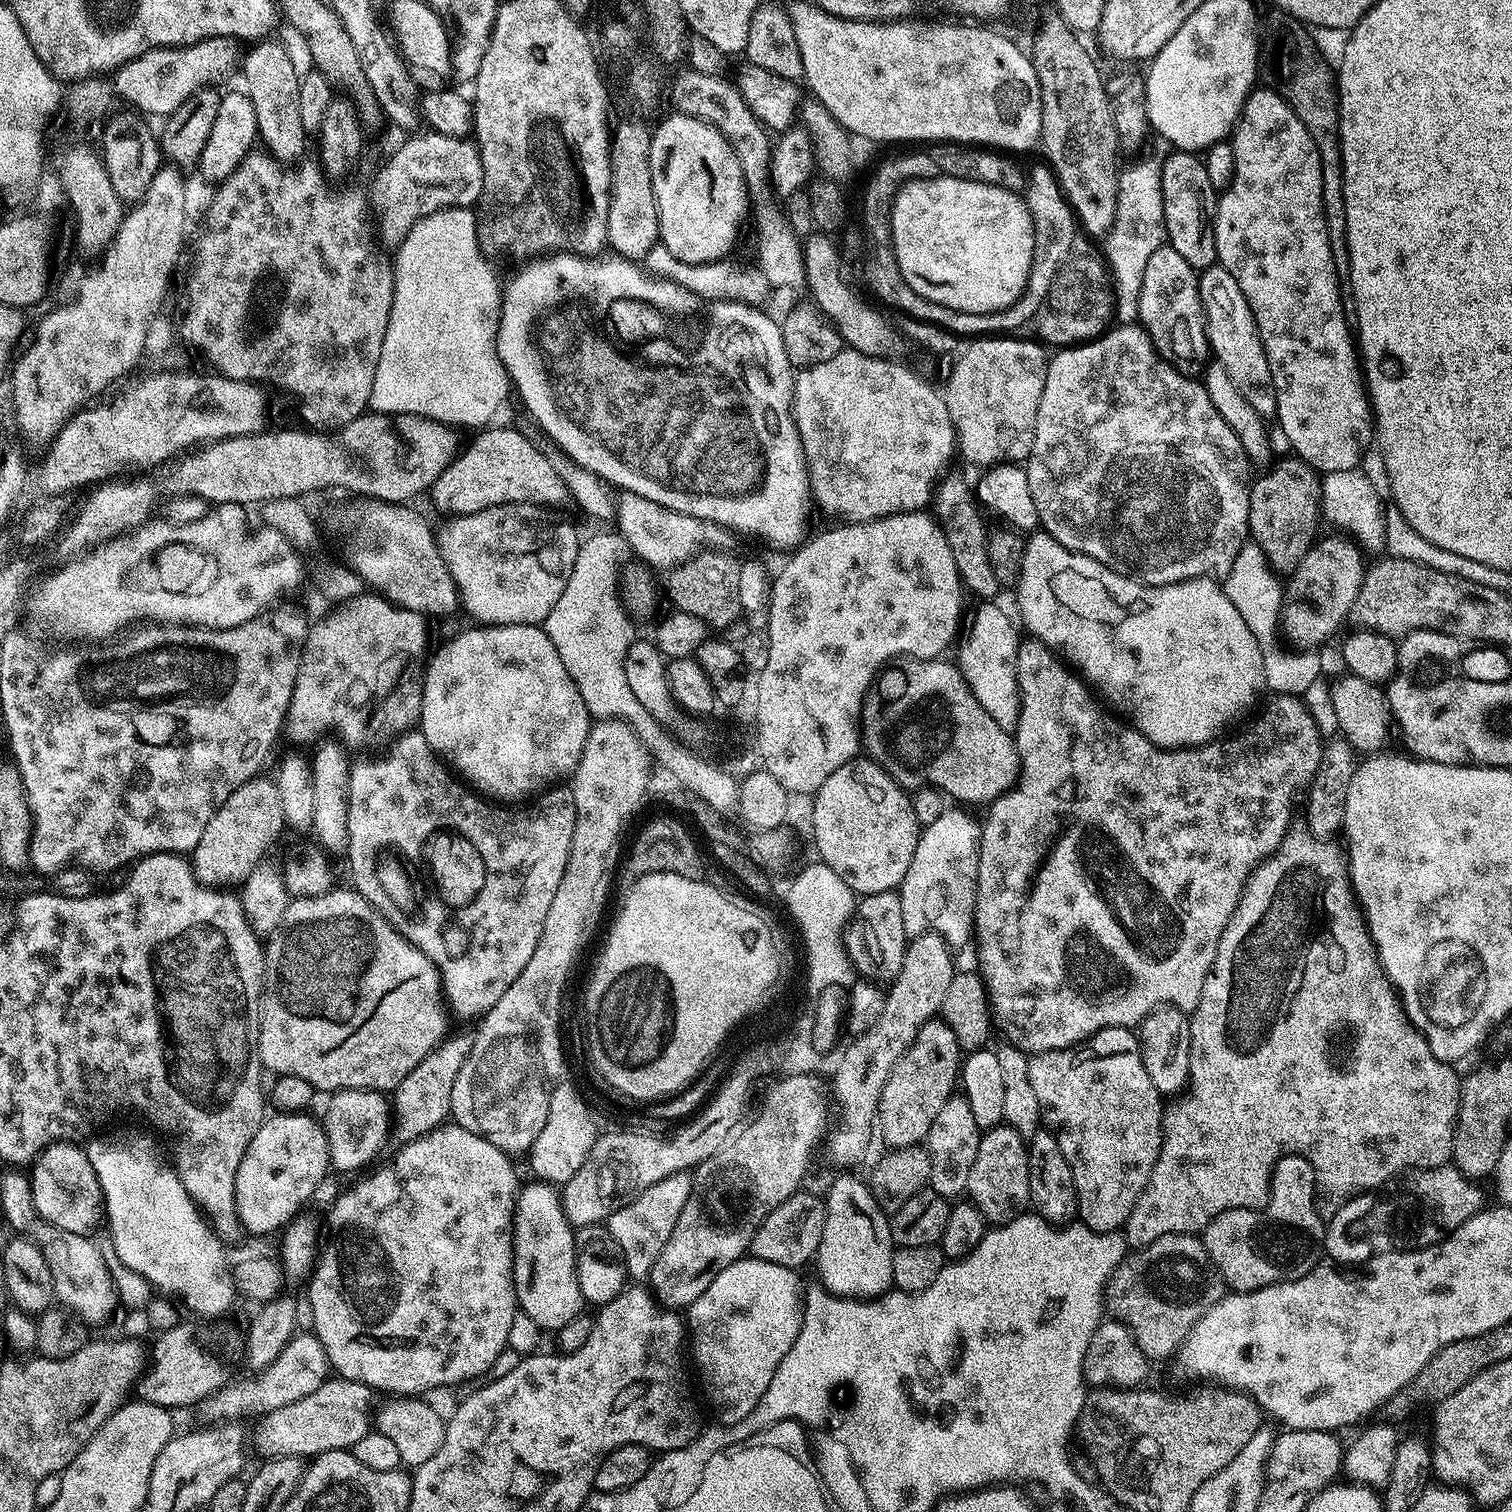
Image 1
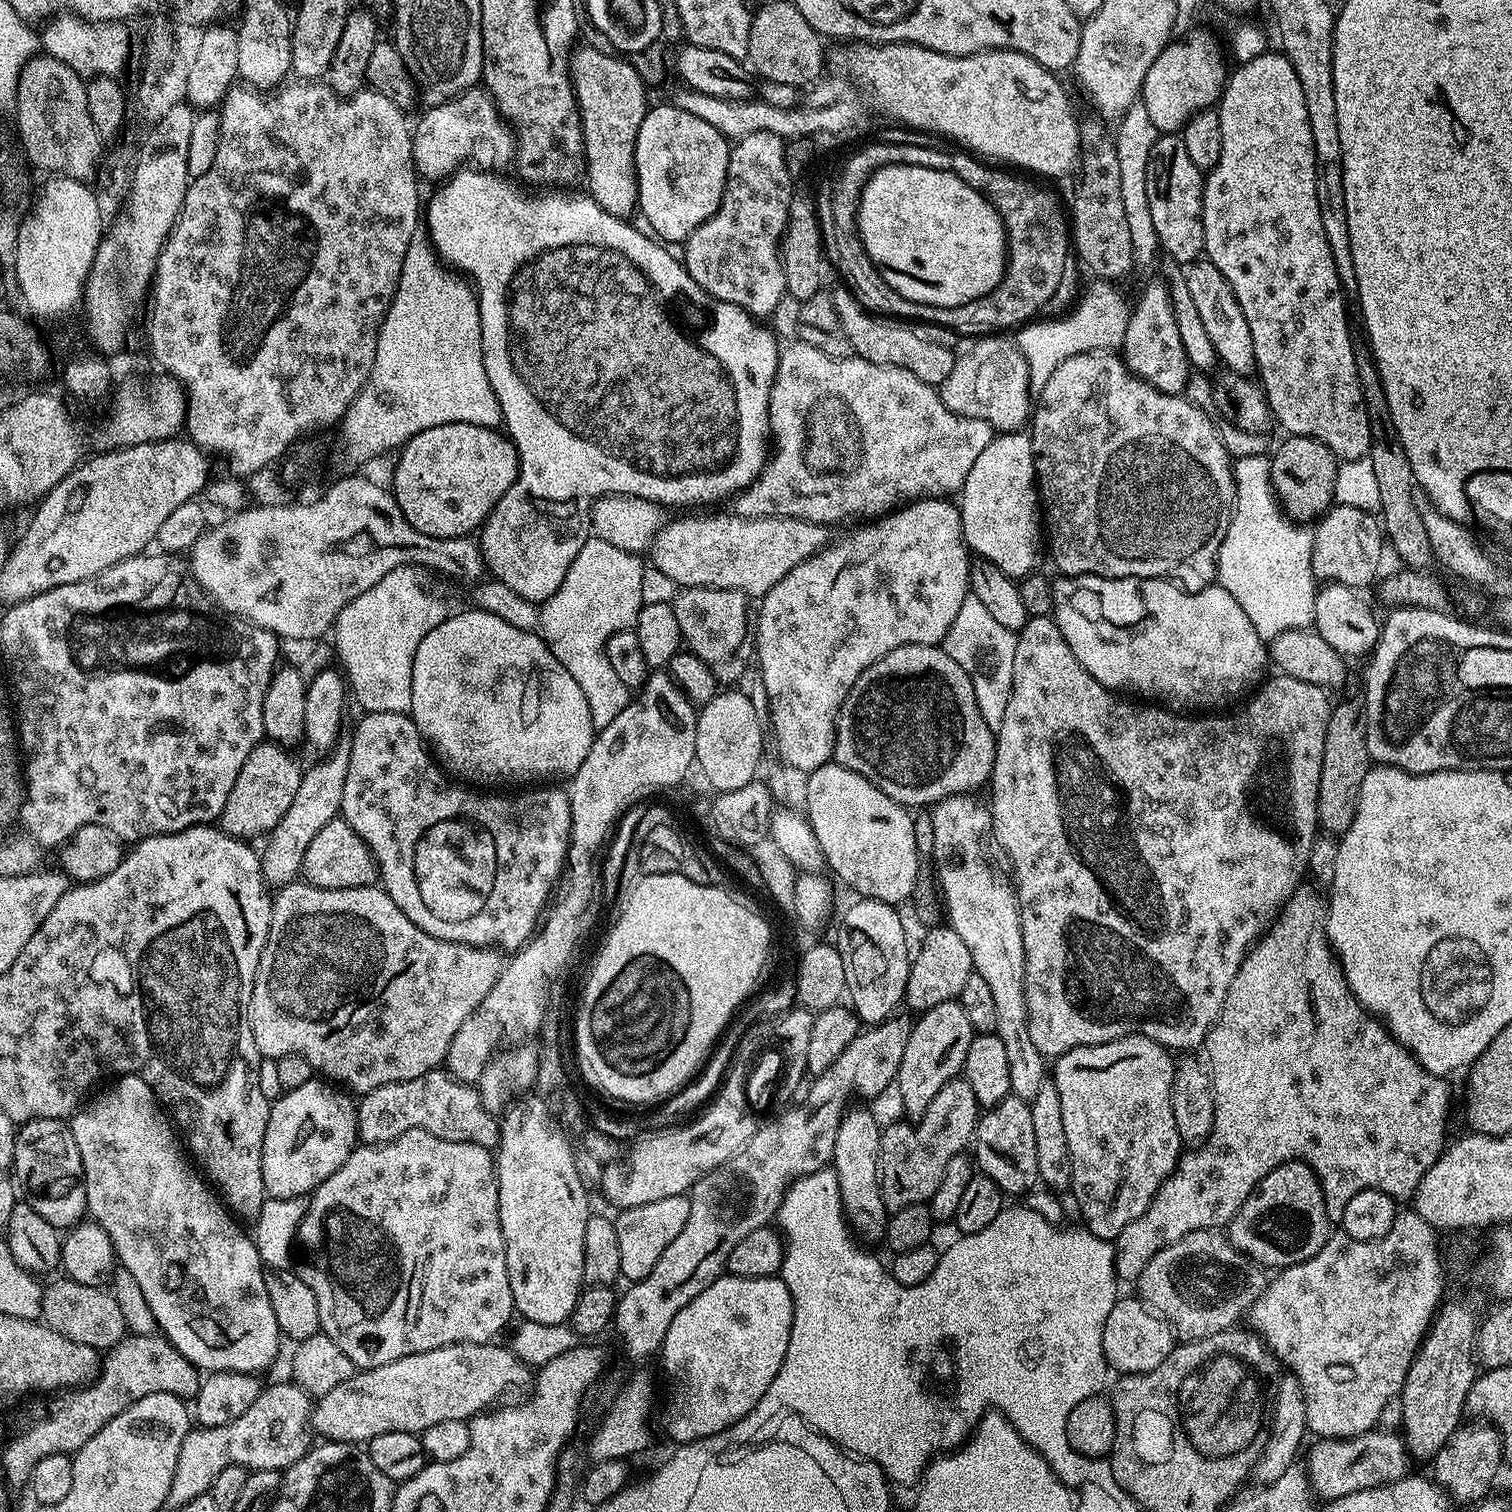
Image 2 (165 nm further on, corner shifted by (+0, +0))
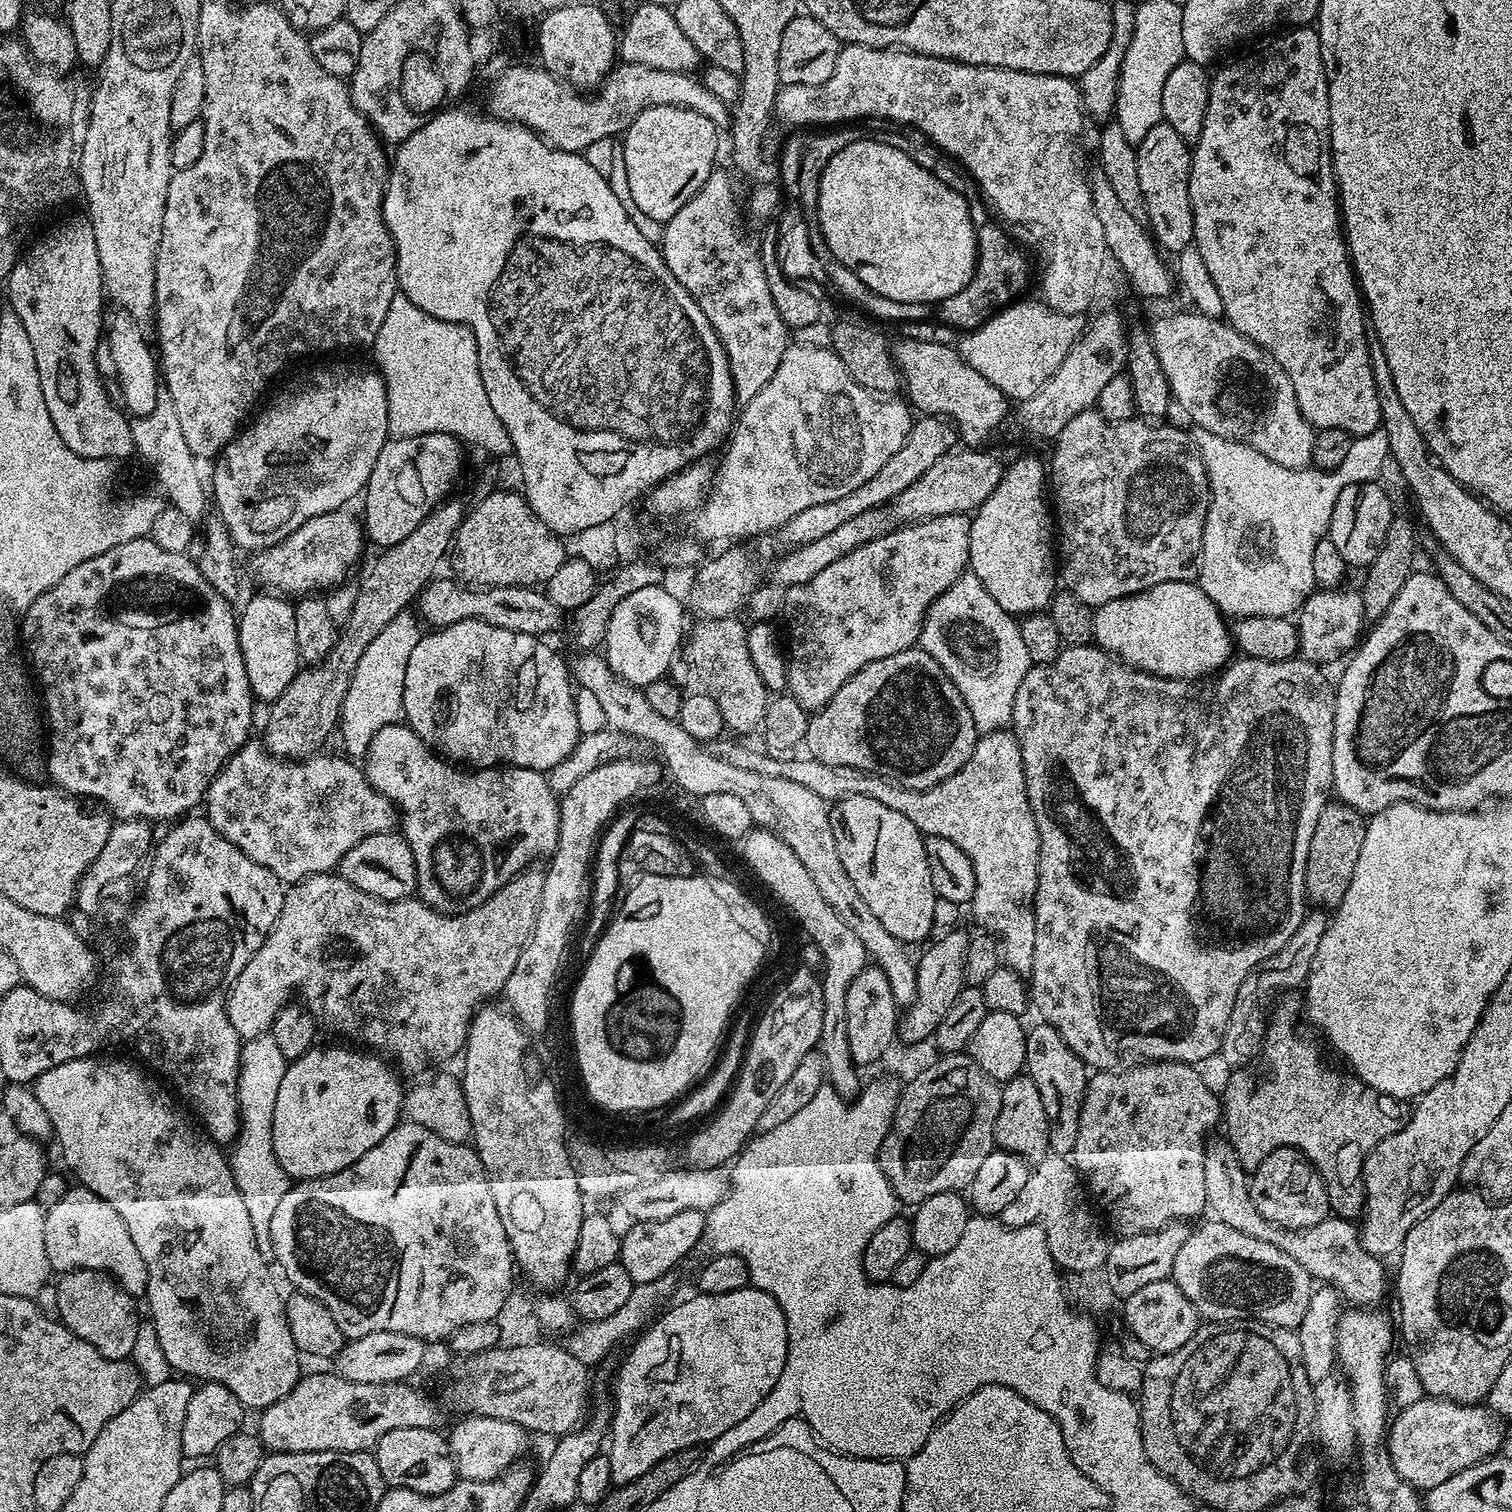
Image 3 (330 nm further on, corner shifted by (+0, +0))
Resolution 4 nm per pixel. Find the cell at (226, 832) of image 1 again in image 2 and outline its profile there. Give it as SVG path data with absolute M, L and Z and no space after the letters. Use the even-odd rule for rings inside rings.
M261 742L250 750L242 770L238 770L238 782L234 782L234 790L230 790L230 798L226 798L226 806L220 815L218 824L223 831L237 838L252 838L248 836L263 837L278 826L282 814L286 814L286 810L290 810L290 802L294 802L294 794L298 794L302 775L302 764L292 755L289 749L271 742Z

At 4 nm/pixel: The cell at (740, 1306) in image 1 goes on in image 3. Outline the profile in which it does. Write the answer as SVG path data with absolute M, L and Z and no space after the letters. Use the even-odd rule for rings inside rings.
M751 1286L726 1294L700 1292L695 1295L689 1300L682 1301L681 1304L673 1303L671 1306L665 1307L655 1317L654 1322L649 1323L631 1341L632 1349L629 1350L628 1357L620 1364L620 1373L616 1376L616 1405L611 1405L610 1408L610 1439L606 1444L606 1455L610 1462L610 1478L613 1485L634 1482L634 1478L646 1474L646 1470L650 1470L650 1466L662 1462L662 1458L673 1456L678 1450L707 1446L722 1434L726 1434L726 1430L730 1430L730 1426L738 1426L738 1422L742 1422L742 1418L746 1418L746 1414L750 1414L750 1410L759 1406L762 1398L766 1398L766 1394L770 1394L770 1390L774 1390L774 1386L778 1382L778 1374L782 1374L782 1366L786 1366L788 1357L786 1318L774 1297L766 1294L760 1288Z

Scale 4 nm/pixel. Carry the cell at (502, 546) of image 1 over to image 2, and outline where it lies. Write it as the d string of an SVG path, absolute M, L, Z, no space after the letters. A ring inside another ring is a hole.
M464 166L453 172L447 180L437 187L440 189L429 200L427 197L426 224L428 220L428 228L426 227L426 235L436 255L440 257L441 261L449 269L470 278L470 283L476 294L476 301L480 307L480 341L482 342L482 358L486 366L486 378L490 378L490 386L500 403L503 427L506 429L513 446L516 447L516 453L520 456L520 473L516 475L514 486L510 486L510 490L506 490L504 497L494 505L492 513L488 515L487 520L484 521L479 529L478 543L480 545L480 552L484 555L487 571L495 579L502 581L506 586L510 586L510 590L514 590L514 594L522 594L522 598L543 602L552 597L554 590L558 590L558 586L562 586L562 582L566 578L566 570L570 570L570 562L574 562L574 558L578 558L578 550L582 550L584 543L590 539L592 505L602 497L637 496L638 498L652 500L655 504L661 506L669 506L668 504L716 504L719 500L726 499L727 496L729 498L735 497L743 492L744 489L749 488L751 484L755 484L760 476L760 471L768 463L770 455L768 407L770 406L770 390L772 389L773 382L776 380L776 367L780 361L781 349L779 347L776 348L775 338L760 325L763 323L757 322L751 314L743 312L742 309L733 304L715 300L709 292L702 290L702 286L698 286L698 282L694 282L694 278L690 278L690 274L684 269L683 263L677 257L675 260L664 249L667 247L653 239L647 231L644 231L645 233L639 232L632 225L632 222L619 220L610 214L606 214L606 210L602 210L602 206L598 206L598 202L594 202L591 196L587 194L575 196L575 191L572 190L529 190L523 183L517 182L515 179L512 180L507 180L504 174L497 174L492 170L481 170L475 166Z

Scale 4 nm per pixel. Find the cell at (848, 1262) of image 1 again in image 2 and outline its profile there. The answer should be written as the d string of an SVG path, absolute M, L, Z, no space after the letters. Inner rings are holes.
M849 1107L840 1119L838 1138L834 1138L834 1154L831 1167L834 1169L844 1203L848 1223L865 1241L876 1240L886 1232L886 1209L880 1193L878 1165L880 1163L880 1134L882 1124L872 1117L868 1108Z

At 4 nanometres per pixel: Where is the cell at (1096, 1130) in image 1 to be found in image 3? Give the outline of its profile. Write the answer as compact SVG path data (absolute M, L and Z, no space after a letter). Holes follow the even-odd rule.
M1157 1060L1155 1062L1137 1063L1137 1068L1121 1070L1100 1070L1089 1079L1088 1089L1082 1102L1082 1114L1078 1122L1078 1142L1074 1142L1074 1150L1070 1153L1070 1160L1075 1165L1076 1171L1082 1177L1087 1191L1100 1203L1104 1216L1108 1219L1110 1227L1116 1231L1117 1237L1133 1236L1134 1234L1146 1234L1159 1228L1165 1228L1168 1224L1191 1221L1191 1216L1196 1216L1207 1209L1206 1202L1206 1178L1202 1171L1204 1161L1204 1145L1210 1134L1222 1120L1222 1100L1219 1095L1212 1093L1212 1088L1199 1076L1197 1069L1191 1064L1179 1064L1173 1060Z

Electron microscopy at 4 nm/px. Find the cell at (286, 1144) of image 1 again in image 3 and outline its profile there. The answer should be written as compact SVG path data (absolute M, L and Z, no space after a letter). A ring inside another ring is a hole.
M352 1046L320 1047L312 1047L302 1054L302 1058L289 1063L286 1074L282 1074L282 1083L278 1085L278 1102L274 1102L274 1154L278 1158L278 1166L282 1166L288 1177L296 1182L333 1176L358 1162L366 1150L374 1150L374 1146L378 1146L378 1142L382 1142L382 1138L396 1127L404 1107L405 1085L400 1085L397 1069L385 1057Z

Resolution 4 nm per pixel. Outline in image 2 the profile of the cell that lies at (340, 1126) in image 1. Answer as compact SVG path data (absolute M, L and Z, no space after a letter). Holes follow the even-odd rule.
M444 1070L427 1072L424 1076L410 1078L401 1084L378 1086L378 1090L370 1090L359 1097L356 1105L356 1135L364 1144L385 1144L415 1128L424 1128L430 1134L450 1142L470 1142L489 1150L495 1149L500 1142L497 1117L485 1107L479 1091Z

